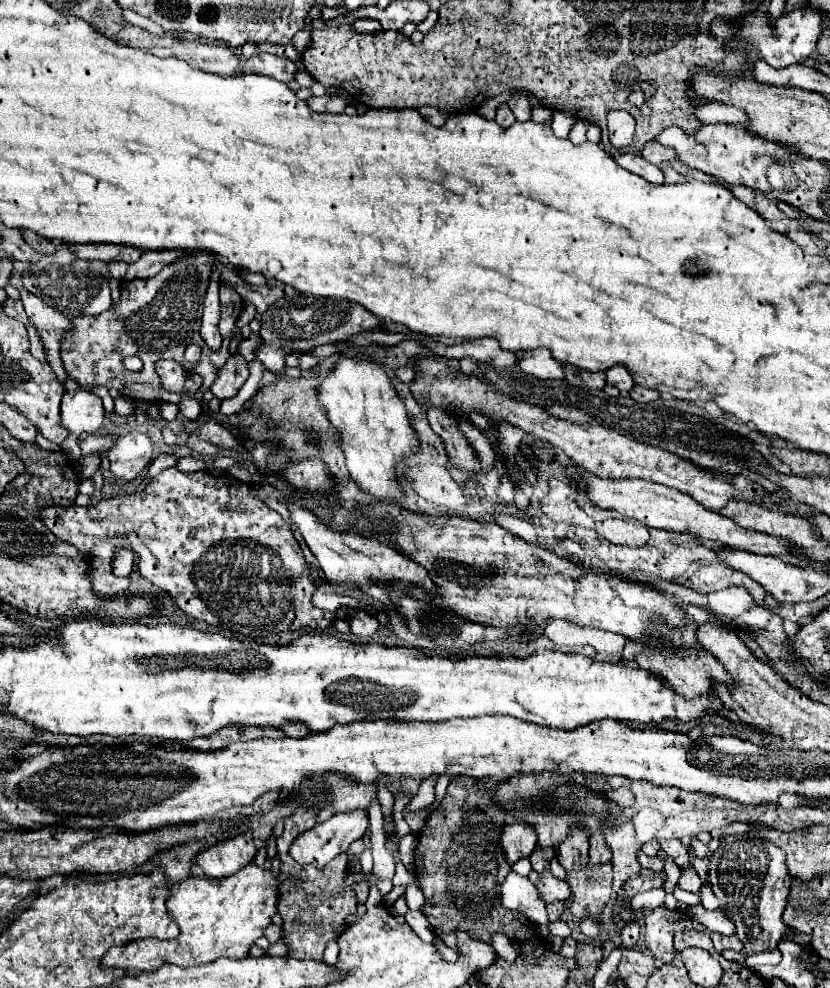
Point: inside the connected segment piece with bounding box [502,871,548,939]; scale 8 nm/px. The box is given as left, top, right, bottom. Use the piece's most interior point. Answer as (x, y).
(518, 892)

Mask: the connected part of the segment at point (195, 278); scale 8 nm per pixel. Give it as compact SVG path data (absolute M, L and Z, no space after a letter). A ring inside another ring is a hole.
M192 251L192 255L182 255L180 263L170 263L166 265L156 277L152 279L134 279L130 285L122 287L122 301L118 307L108 309L100 315L94 317L76 317L72 321L74 329L66 335L66 339L62 341L62 349L60 349L60 357L64 363L64 369L68 373L68 377L74 377L80 385L84 385L86 389L92 389L96 385L104 385L108 389L116 389L122 391L120 395L126 395L130 399L142 399L142 401L170 401L170 403L178 403L180 395L168 393L162 389L162 385L158 383L156 371L154 371L154 363L158 359L178 359L180 365L186 365L184 361L184 349L190 343L198 343L202 345L200 339L200 323L202 323L202 311L204 311L204 295L208 289L208 279L212 275L212 271L216 271L216 255L212 255L212 251ZM128 355L138 355L144 361L144 369L142 371L128 371L122 365L122 359Z

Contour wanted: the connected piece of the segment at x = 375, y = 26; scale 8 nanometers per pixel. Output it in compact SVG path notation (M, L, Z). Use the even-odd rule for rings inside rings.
M358 19L358 21L354 23L354 29L356 29L356 31L364 31L364 33L372 33L372 31L382 29L382 27L380 27L380 23L378 23L376 19Z

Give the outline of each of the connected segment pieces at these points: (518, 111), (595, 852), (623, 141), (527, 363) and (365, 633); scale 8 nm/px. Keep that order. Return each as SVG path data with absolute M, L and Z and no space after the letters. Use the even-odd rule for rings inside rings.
M520 89L512 91L512 97L508 101L508 107L512 109L512 113L514 113L514 117L518 121L528 121L530 119L530 111L532 109L530 109L530 103L528 103L528 93L524 93Z
M594 833L590 837L590 863L592 865L600 865L600 863L610 863L612 859L612 851L610 847L604 843L602 833Z
M625 110L610 111L607 115L608 136L618 149L629 145L633 140L634 117Z
M532 349L524 351L522 357L516 361L516 365L536 379L562 379L562 363L552 359L552 355L546 349Z
M358 611L358 615L352 615L352 619L346 619L350 625L350 633L358 635L358 637L370 637L376 629L378 629L378 621L376 617Z

